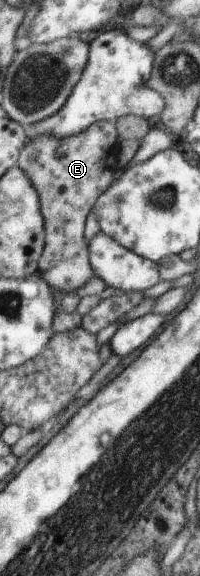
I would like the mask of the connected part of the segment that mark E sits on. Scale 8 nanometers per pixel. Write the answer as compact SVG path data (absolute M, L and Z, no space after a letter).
M100 120L78 135L67 138L36 136L21 147L16 166L25 173L36 190L45 226L37 273L49 282L51 288L68 293L82 287L95 275L83 227L97 197L112 179L108 159L114 159L116 130L110 120Z

